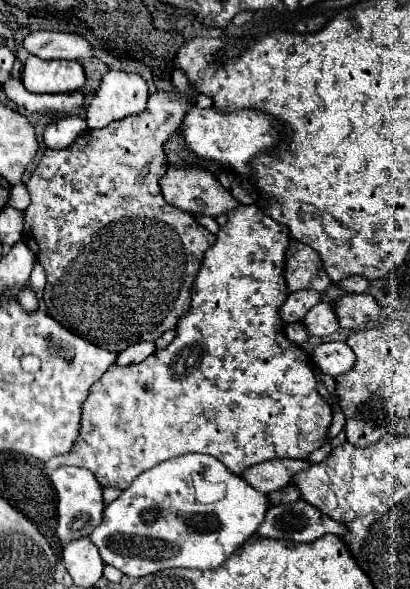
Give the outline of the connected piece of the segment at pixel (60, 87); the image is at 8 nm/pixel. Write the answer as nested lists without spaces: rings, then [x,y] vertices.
[[[29,55],[21,81],[31,93],[73,93],[83,89],[85,71],[79,61],[45,61]]]

